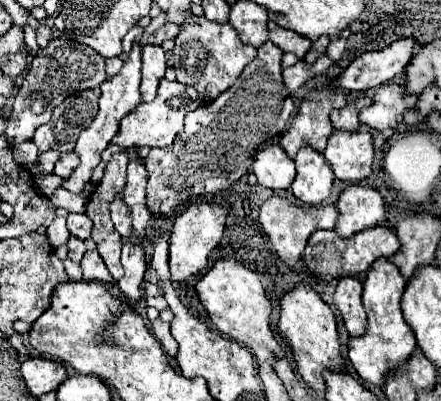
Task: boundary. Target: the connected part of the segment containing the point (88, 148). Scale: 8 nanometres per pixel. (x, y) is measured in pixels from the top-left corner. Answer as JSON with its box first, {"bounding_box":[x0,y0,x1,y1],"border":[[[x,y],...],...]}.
{"bounding_box":[64,41,142,193],"border":[[[134,41],[132,51],[128,53],[128,59],[124,59],[124,65],[122,65],[120,73],[114,75],[114,77],[108,77],[100,85],[102,95],[100,95],[98,115],[92,121],[92,125],[86,131],[80,133],[80,137],[76,141],[76,153],[80,155],[80,165],[68,177],[68,181],[64,183],[64,189],[72,191],[72,193],[82,193],[84,185],[90,181],[92,169],[100,163],[100,153],[110,145],[112,137],[118,133],[118,123],[122,121],[122,117],[126,117],[130,111],[134,111],[134,107],[138,107],[142,103],[140,91],[138,91],[138,87],[140,87],[140,73],[142,73],[142,59],[140,57],[142,57],[142,43],[140,41]]]}

